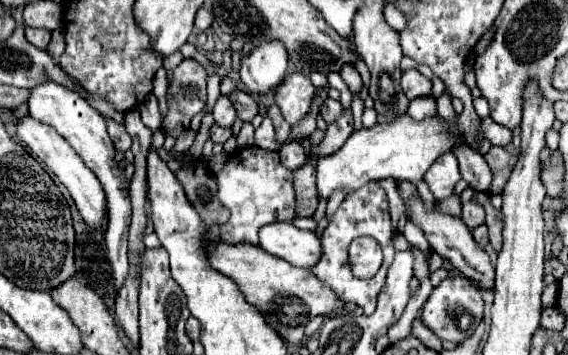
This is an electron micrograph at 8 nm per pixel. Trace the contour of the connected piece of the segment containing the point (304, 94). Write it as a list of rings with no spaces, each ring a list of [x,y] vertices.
[[[300,71],[284,77],[282,85],[274,89],[274,101],[290,125],[298,123],[310,111],[314,91],[316,87],[312,85],[310,77]]]

